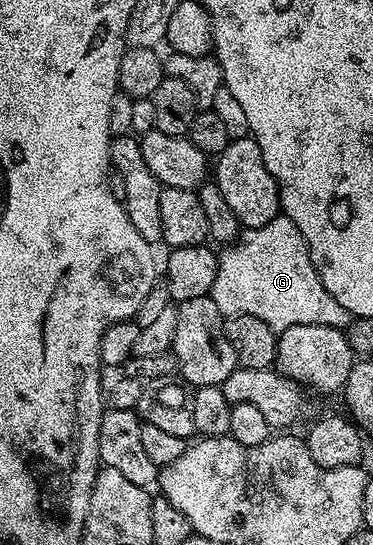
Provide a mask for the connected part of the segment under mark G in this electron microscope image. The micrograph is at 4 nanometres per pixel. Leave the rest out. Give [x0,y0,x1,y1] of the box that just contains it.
[210,213,350,333]

